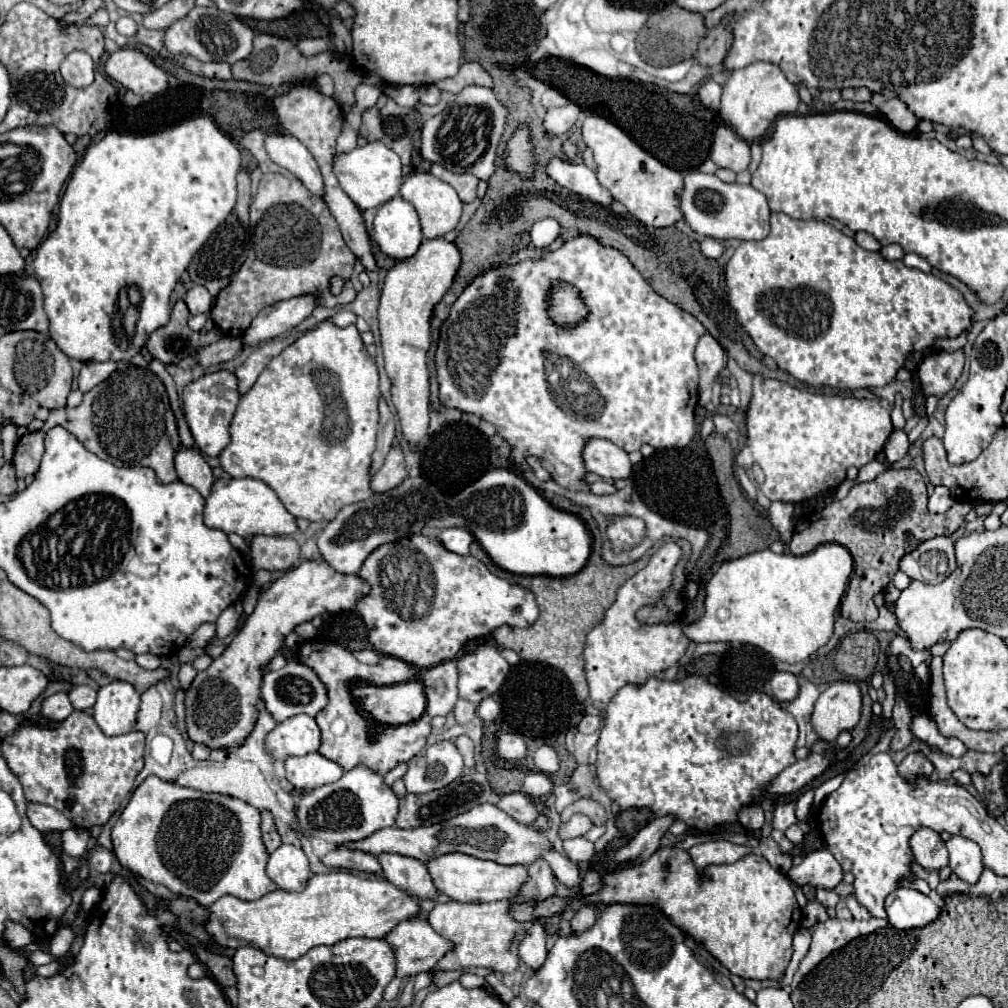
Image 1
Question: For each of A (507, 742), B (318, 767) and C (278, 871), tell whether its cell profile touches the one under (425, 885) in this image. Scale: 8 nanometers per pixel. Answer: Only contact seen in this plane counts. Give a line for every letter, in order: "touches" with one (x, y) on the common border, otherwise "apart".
A: apart
B: apart
C: apart

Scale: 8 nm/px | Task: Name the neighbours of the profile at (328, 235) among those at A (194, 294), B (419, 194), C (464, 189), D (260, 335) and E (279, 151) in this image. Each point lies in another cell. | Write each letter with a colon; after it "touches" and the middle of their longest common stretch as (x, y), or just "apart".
A: touches (211, 307)
B: apart
C: apart
D: touches (277, 302)
E: touches (305, 186)

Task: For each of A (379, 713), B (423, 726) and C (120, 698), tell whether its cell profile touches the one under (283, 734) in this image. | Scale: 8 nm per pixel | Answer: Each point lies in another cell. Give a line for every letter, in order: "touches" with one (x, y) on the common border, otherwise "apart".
A: apart
B: touches (320, 733)
C: apart

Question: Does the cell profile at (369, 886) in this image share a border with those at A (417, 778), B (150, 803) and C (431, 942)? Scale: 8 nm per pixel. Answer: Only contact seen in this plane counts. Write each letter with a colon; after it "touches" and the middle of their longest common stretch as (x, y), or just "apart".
A: apart
B: touches (241, 898)
C: touches (399, 922)

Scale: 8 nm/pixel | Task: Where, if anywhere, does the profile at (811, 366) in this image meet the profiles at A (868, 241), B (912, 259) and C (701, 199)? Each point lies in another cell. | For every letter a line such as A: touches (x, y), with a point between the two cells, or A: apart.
A: touches (863, 247)
B: touches (914, 268)
C: touches (764, 236)

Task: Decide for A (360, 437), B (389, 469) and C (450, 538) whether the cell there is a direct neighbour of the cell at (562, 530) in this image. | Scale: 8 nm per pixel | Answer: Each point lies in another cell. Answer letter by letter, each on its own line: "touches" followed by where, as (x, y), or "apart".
A: touches (348, 504)
B: touches (392, 488)
C: touches (462, 527)

